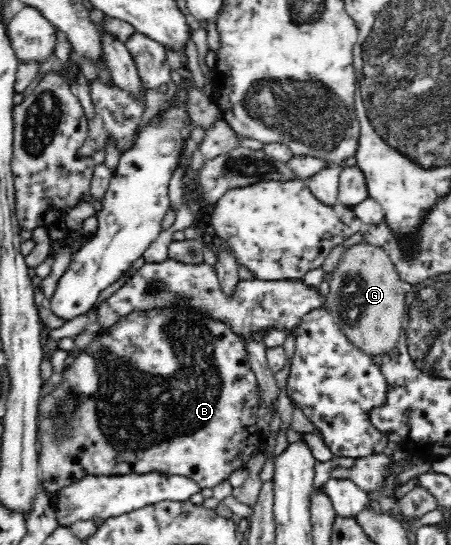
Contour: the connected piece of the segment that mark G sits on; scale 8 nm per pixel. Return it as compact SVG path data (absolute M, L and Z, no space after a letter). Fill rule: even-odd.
M356 243L344 250L329 280L323 308L335 320L346 338L363 353L372 357L394 351L404 333L404 314L409 300L402 289L404 281L383 247Z

